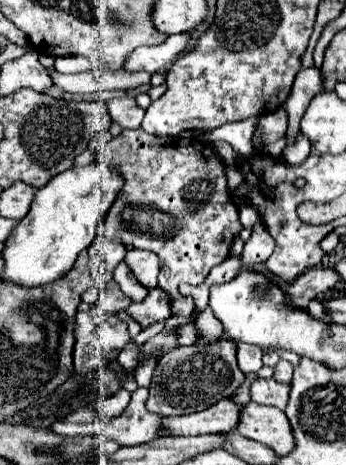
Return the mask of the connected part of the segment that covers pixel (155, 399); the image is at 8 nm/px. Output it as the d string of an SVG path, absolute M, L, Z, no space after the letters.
M218 340L210 346L178 346L164 354L154 370L150 398L146 408L162 416L184 416L210 408L214 402L228 398L244 380L234 380L236 342Z

